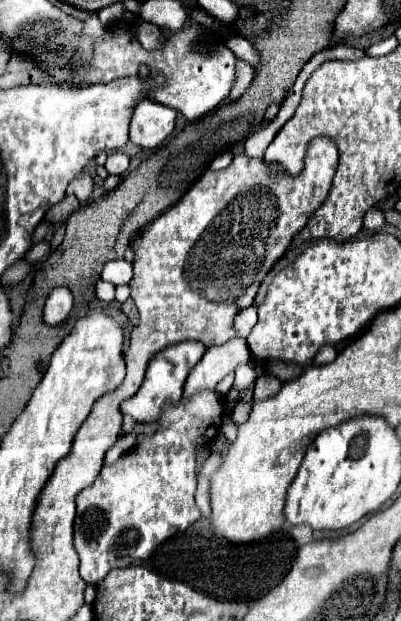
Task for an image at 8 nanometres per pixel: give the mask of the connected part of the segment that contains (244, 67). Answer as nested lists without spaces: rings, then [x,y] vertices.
[[[236,58],[236,70],[238,70],[238,78],[230,91],[230,98],[238,98],[240,94],[243,94],[250,86],[252,78],[254,78],[254,68],[247,62],[240,58]]]

